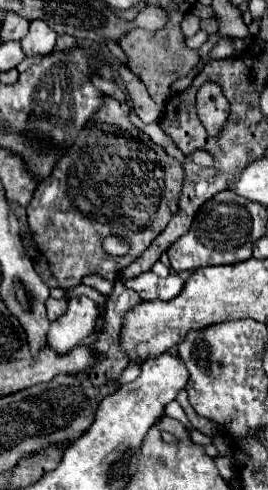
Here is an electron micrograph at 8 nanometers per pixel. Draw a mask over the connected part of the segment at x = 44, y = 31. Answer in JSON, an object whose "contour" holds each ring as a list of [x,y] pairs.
{"contour":[[[33,20],[27,36],[21,40],[25,56],[45,56],[53,50],[57,34],[41,20]]]}

